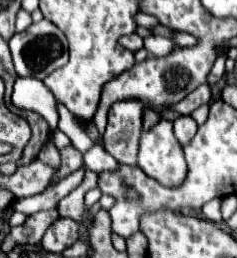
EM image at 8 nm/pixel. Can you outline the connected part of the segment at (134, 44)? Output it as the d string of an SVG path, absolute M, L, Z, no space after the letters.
M133 32L133 34L127 34L127 36L121 36L121 38L119 38L119 44L125 46L125 48L129 48L131 52L143 48L143 40L141 40L141 36L135 34L135 32Z

